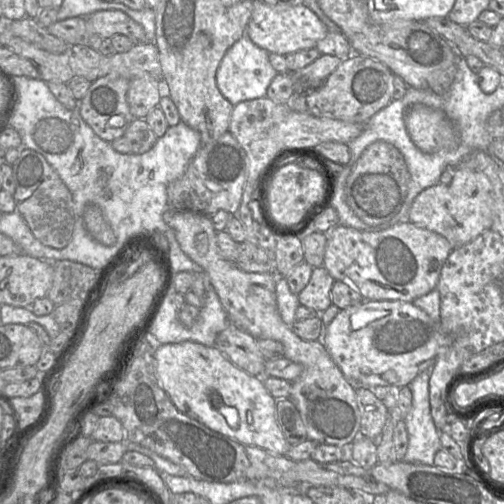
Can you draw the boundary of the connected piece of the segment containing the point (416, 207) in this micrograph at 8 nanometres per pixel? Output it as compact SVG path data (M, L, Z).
M458 168L450 184L438 183L424 189L414 199L409 222L446 238L454 248L463 246L492 224L492 197L489 179L480 172Z

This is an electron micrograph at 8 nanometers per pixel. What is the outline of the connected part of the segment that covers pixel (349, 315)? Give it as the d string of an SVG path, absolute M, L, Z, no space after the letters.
M363 300L361 304L356 304L345 309L342 309L337 313L335 318L331 321L331 323L326 328L325 337L323 339L323 346L327 350L329 356L334 361L334 363L338 366L344 377L353 383L355 386L365 386L365 387L404 387L408 386L412 380L421 372L427 370L432 367L435 359L438 354L447 348L449 345L449 338L444 332L441 330L440 321L433 321L427 313L418 307L414 306L412 302L405 302L399 300Z

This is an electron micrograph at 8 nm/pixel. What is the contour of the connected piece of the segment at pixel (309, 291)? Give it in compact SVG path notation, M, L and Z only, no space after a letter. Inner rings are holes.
M324 267L314 268L307 286L297 295L300 305L318 313L324 312L331 303L331 289L335 280Z

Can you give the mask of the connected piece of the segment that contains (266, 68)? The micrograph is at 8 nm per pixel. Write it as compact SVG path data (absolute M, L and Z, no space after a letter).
M245 33L226 52L216 73L217 86L222 95L235 106L246 100L263 98L267 89L278 72L269 62L269 52L258 47Z

